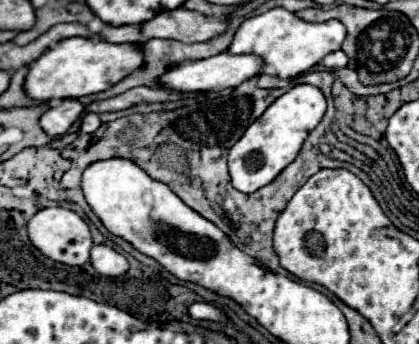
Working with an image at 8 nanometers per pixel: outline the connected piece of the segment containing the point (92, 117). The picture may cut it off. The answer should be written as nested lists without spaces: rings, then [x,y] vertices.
[[[87,112],[81,120],[81,132],[95,132],[99,126],[101,126],[101,120],[93,112]]]

